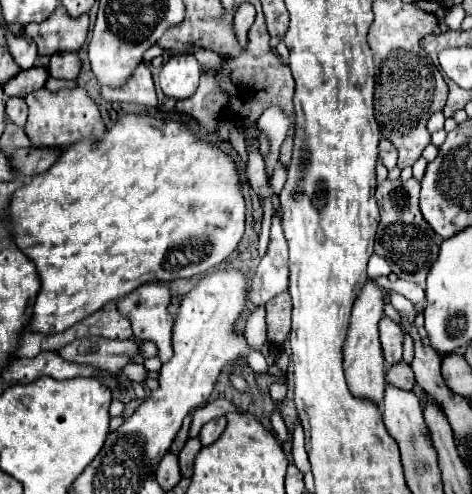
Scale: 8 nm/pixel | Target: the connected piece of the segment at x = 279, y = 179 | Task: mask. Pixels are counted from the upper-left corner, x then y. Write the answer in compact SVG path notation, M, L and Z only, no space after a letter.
M277 160L275 172L273 172L273 178L271 178L271 186L273 186L275 194L279 194L279 190L283 188L283 184L285 184L285 166L283 166L281 160Z

